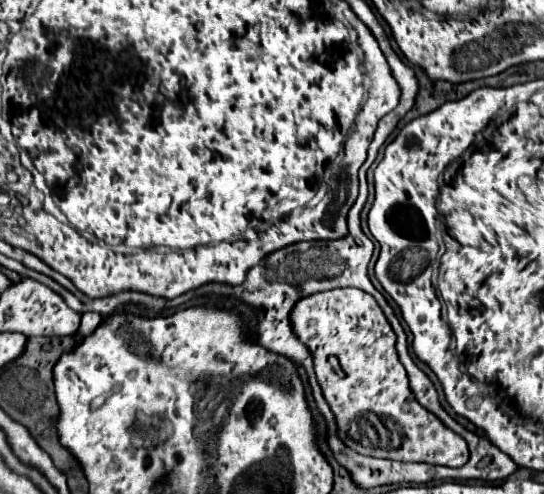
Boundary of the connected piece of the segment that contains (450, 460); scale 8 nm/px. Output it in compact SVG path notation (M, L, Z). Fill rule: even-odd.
M350 287L302 297L302 301L296 301L292 307L290 325L296 337L312 353L316 379L334 413L338 437L350 449L368 457L446 467L462 467L468 461L468 443L458 433L452 433L436 415L428 413L416 397L412 397L408 373L396 357L396 333L368 293ZM366 411L374 411L382 419L394 419L402 433L400 445L374 443L368 441L368 437L352 437L350 423L358 417L358 413Z

